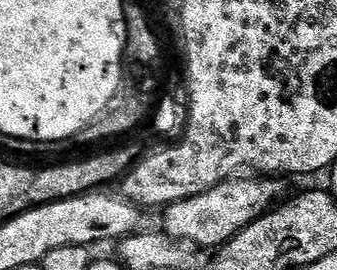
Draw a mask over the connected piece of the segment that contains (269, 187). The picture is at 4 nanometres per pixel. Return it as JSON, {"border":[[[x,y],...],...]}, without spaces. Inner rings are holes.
{"border":[[[236,176],[217,184],[192,198],[173,203],[162,211],[162,233],[177,242],[195,246],[222,247],[223,243],[241,233],[249,223],[256,222],[280,201],[283,186],[275,176]],[[251,177],[251,178],[243,178]],[[275,202],[275,203],[274,203]]]}

